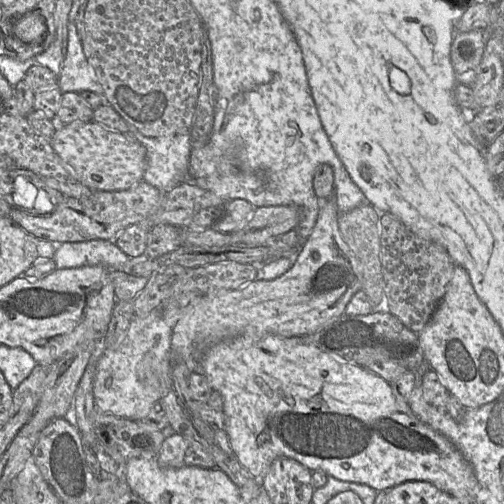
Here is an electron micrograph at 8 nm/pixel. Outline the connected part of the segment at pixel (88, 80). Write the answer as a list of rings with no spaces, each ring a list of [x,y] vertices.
[[[69,22],[67,30],[67,53],[58,76],[58,87],[62,93],[92,91],[105,101],[102,85],[83,52],[75,22]]]

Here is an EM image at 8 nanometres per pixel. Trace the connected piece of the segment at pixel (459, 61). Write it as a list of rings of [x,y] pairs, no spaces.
[[[489,29],[454,34],[450,58],[457,83],[471,86],[475,82],[489,37]]]

